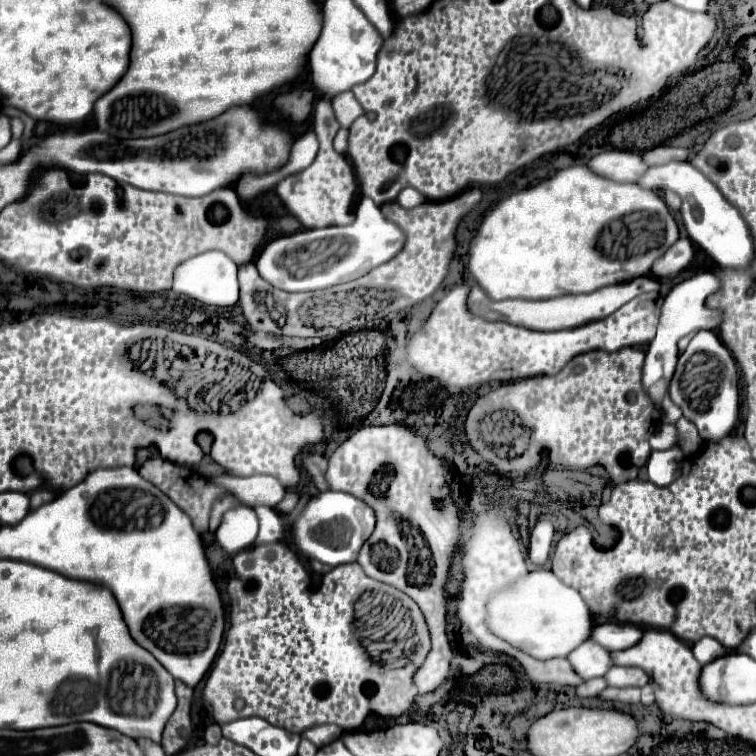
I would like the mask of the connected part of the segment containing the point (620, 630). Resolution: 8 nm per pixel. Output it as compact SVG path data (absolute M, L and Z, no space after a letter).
M603 623L593 627L593 635L589 635L589 641L601 643L607 651L619 651L633 647L643 635L641 627L635 625L621 625L621 623Z

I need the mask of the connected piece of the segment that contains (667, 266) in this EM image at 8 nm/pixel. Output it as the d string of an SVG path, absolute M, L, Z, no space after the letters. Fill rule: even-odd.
M679 237L677 243L673 243L673 247L669 247L669 249L665 251L665 255L661 255L661 259L657 259L657 263L653 263L651 273L653 273L655 277L675 275L675 273L679 273L685 265L689 265L691 259L693 259L691 239Z

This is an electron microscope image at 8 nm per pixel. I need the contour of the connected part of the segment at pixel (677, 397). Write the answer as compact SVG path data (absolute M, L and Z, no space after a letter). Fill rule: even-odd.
M699 331L681 353L677 361L675 375L671 379L669 395L673 403L683 411L683 417L689 419L703 441L719 443L725 439L735 423L739 413L739 391L737 391L737 365L729 349L713 331Z

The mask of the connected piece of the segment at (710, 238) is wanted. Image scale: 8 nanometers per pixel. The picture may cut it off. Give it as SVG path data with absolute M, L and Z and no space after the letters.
M669 161L659 167L649 167L647 173L637 181L641 187L655 187L655 183L665 183L667 189L675 189L675 193L681 197L681 217L683 225L689 233L689 237L703 247L703 251L709 255L712 261L720 267L737 267L743 269L749 265L753 257L753 237L741 219L739 211L725 201L725 197L719 193L719 189L689 161Z

